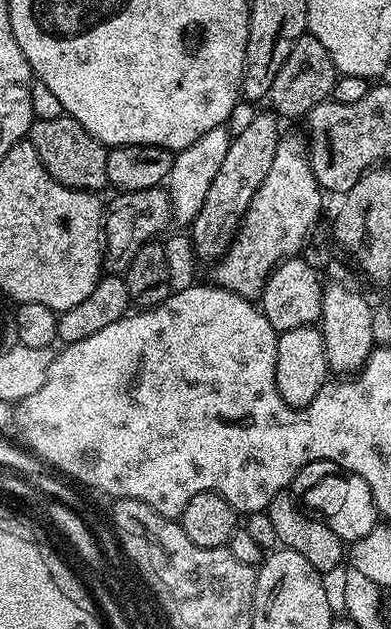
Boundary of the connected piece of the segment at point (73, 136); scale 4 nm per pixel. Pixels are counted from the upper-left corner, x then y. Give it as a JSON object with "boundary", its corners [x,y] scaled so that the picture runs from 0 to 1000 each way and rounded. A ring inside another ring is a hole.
{"boundary":[[[159,181],[151,188],[87,189],[69,218],[90,232],[120,277],[174,299],[205,305],[256,307],[258,297],[279,293],[274,283],[274,235],[256,229],[230,210],[212,207],[197,191]]]}

